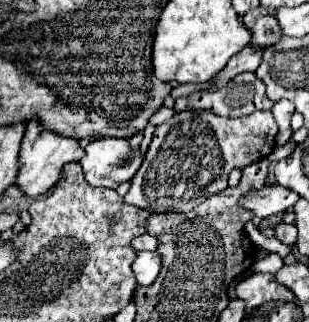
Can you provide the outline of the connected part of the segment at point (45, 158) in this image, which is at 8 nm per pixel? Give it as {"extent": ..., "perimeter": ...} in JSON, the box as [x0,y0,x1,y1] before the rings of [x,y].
{"extent":[16,119,84,197],"perimeter":[[[30,119],[26,123],[26,131],[22,137],[20,145],[20,155],[18,155],[18,175],[16,175],[16,187],[26,195],[26,197],[40,197],[48,193],[52,187],[56,187],[62,179],[62,167],[70,161],[78,161],[84,157],[84,149],[78,139],[58,135],[56,131],[44,127],[38,119]]]}

